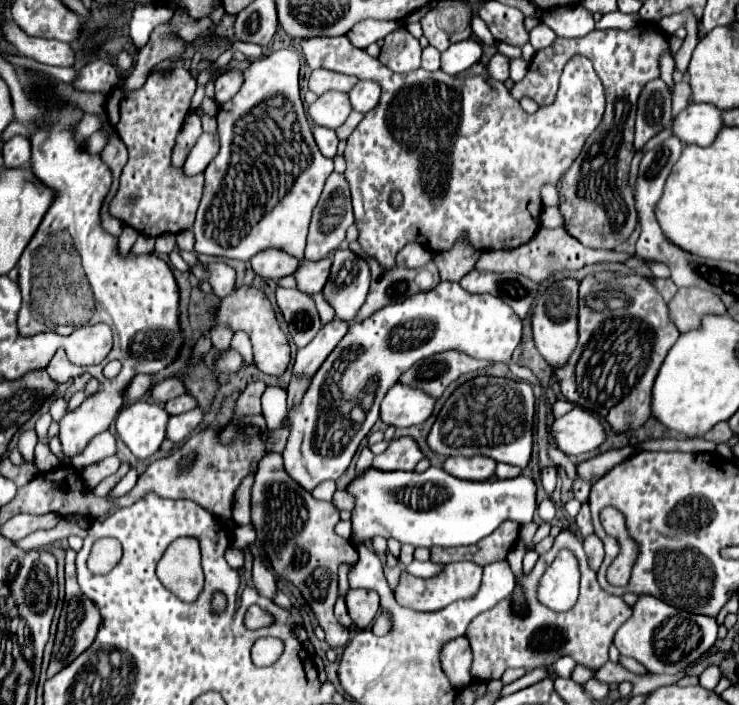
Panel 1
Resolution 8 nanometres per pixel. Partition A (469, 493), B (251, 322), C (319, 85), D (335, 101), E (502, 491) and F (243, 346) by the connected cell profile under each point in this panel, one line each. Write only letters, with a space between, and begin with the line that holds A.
A E
B
C
D
F

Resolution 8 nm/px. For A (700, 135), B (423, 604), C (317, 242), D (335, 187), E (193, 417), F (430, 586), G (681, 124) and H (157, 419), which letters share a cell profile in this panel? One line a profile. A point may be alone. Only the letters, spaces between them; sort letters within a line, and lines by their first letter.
A G
B F
C D
E
H

